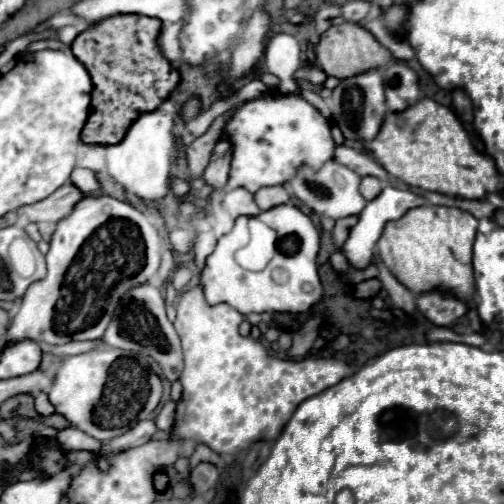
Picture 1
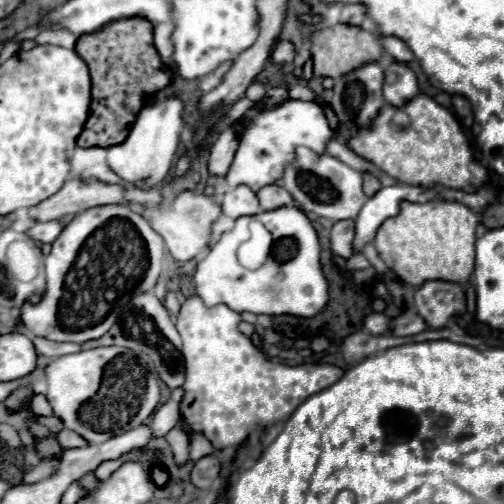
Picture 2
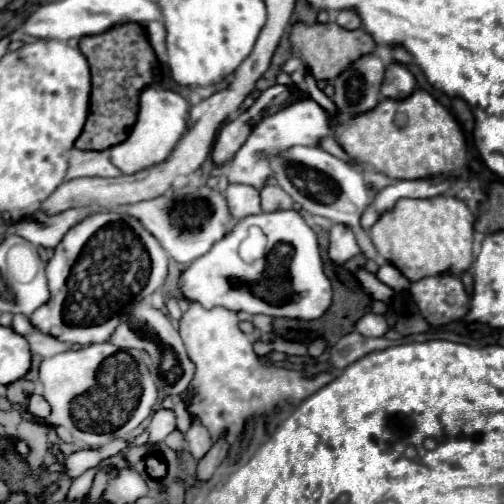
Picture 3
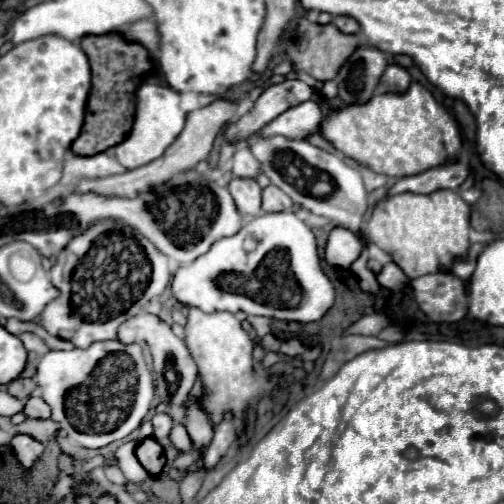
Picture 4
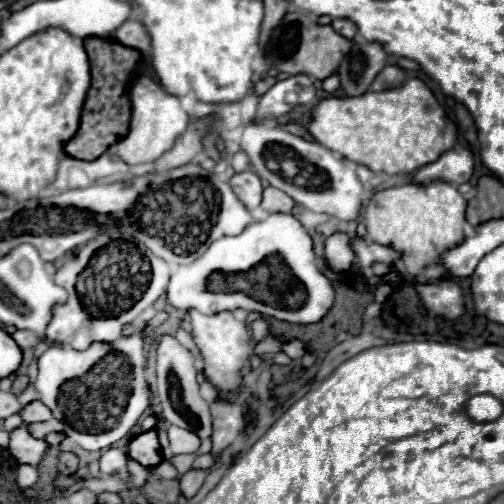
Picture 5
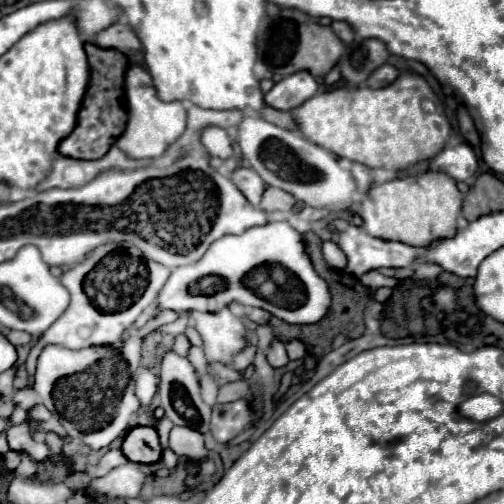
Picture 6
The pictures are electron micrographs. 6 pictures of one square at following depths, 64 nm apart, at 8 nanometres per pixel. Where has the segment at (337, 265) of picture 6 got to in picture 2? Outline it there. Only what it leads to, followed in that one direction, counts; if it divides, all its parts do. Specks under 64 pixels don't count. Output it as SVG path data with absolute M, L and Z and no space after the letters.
M340 220L332 226L330 232L330 242L332 242L332 252L344 258L352 256L352 240L354 240L354 222L352 220Z

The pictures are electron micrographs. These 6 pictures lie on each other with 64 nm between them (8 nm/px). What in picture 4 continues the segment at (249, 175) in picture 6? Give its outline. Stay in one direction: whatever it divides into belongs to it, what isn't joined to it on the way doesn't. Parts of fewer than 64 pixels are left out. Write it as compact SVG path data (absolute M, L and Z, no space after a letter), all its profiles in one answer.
M232 180L228 190L236 202L236 208L244 216L254 216L260 212L260 194L262 188L256 180Z

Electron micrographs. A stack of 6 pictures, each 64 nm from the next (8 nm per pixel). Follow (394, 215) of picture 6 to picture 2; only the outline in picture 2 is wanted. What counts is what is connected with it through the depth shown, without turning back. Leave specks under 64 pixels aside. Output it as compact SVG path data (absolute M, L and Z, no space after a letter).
M404 202L400 214L388 218L378 228L372 244L386 266L412 288L420 288L420 284L424 284L426 280L466 284L474 270L474 242L478 222L478 214L458 202Z

